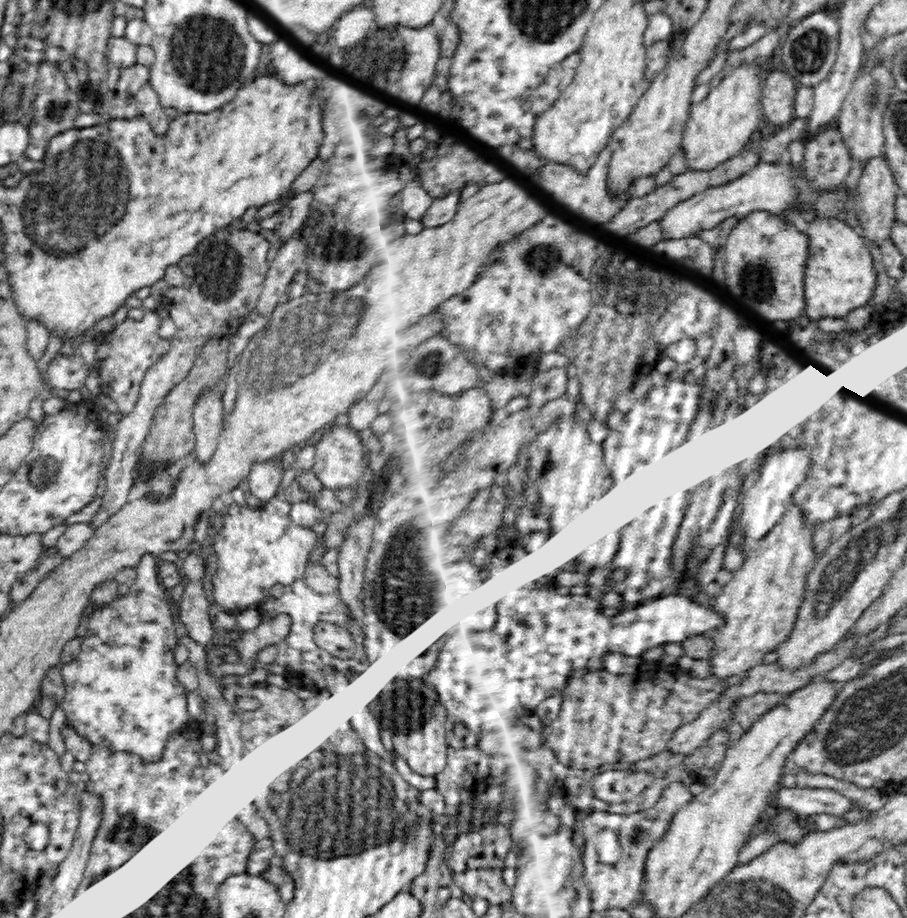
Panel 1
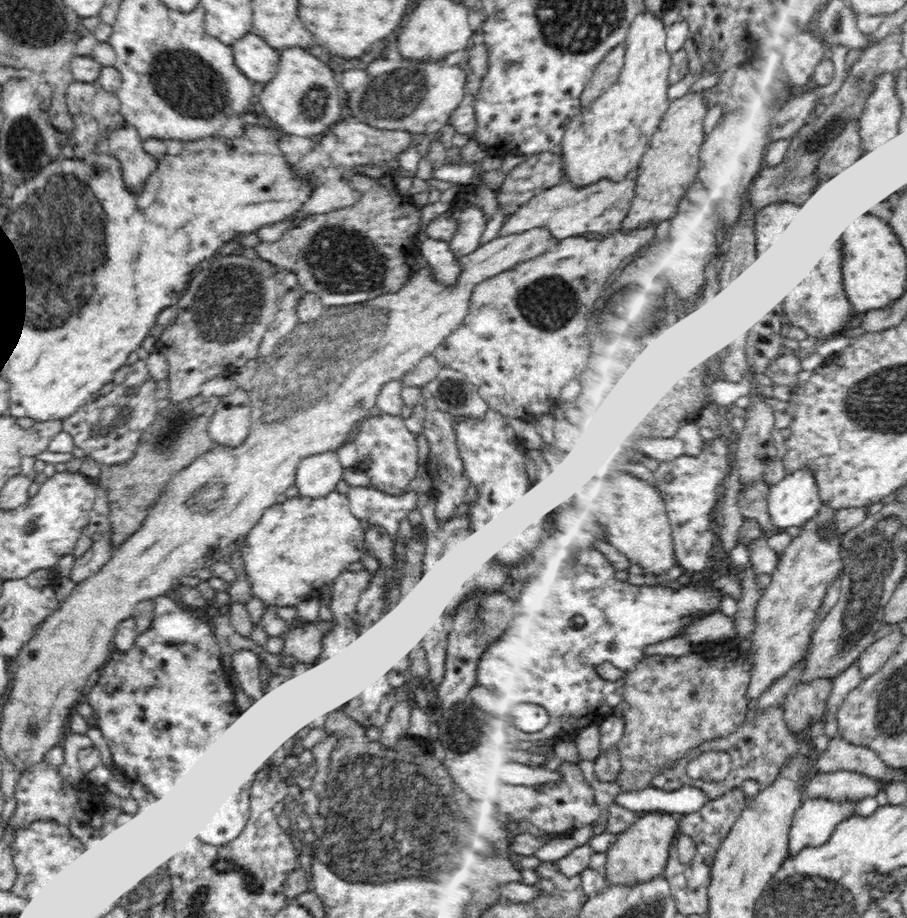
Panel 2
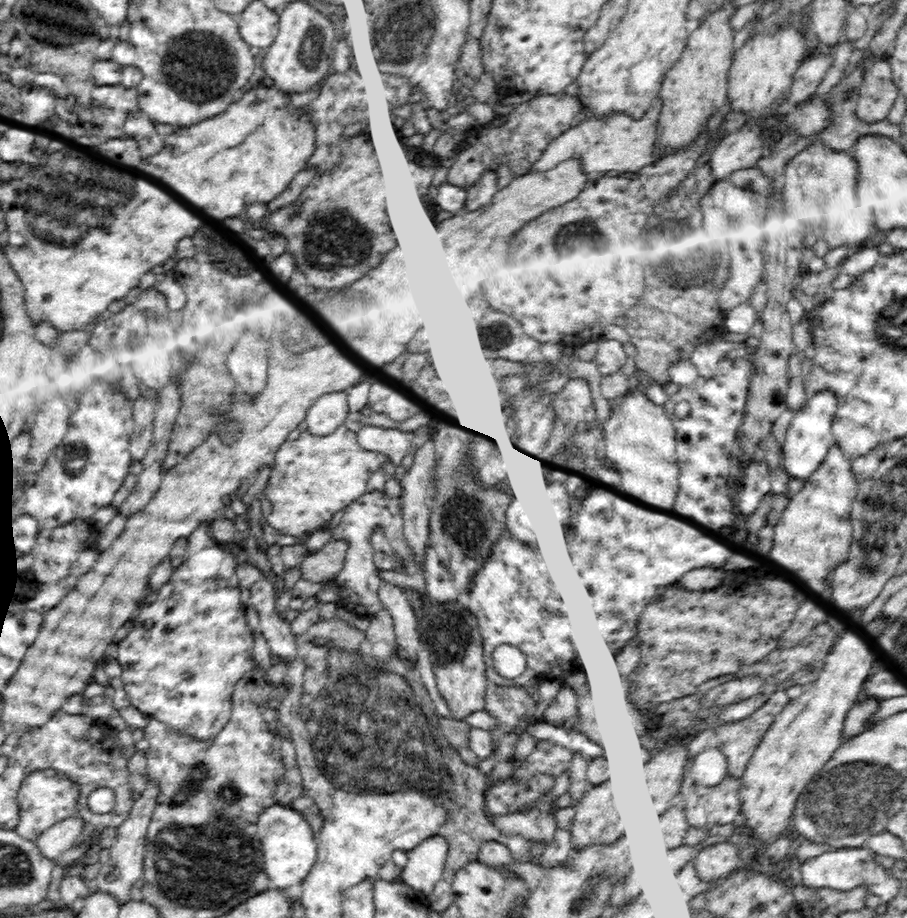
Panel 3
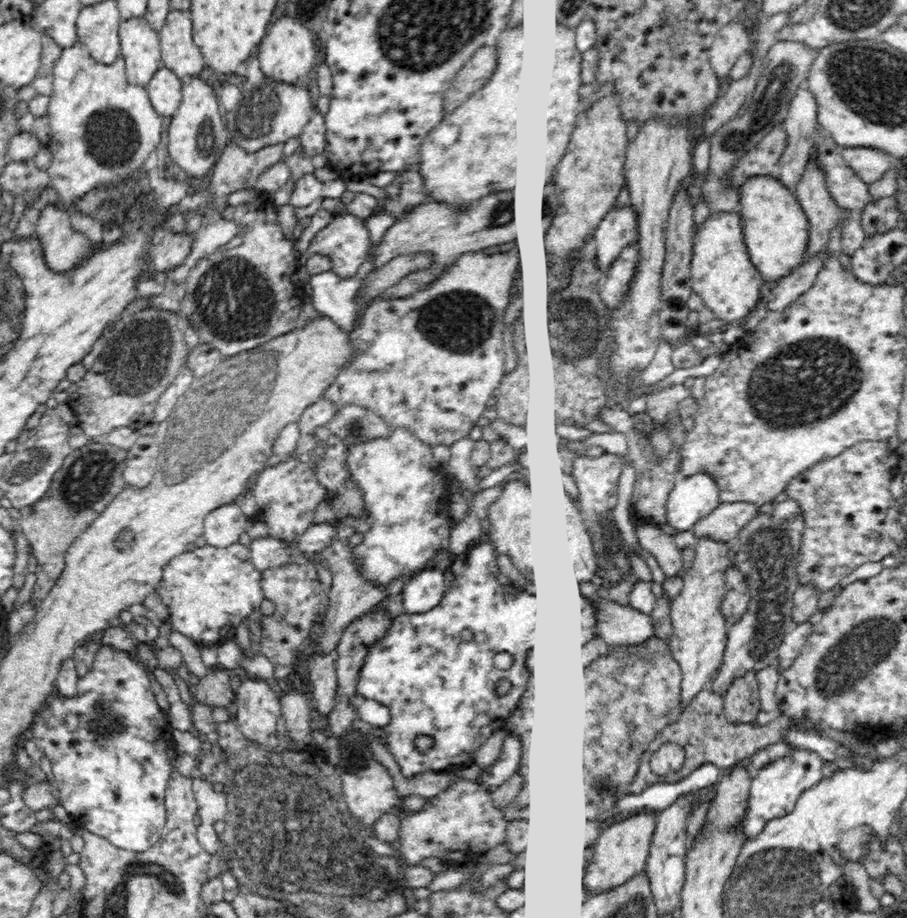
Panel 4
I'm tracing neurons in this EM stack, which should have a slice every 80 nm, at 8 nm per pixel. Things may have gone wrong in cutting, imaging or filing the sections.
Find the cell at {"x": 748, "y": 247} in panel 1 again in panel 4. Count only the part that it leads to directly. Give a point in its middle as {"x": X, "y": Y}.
{"x": 722, "y": 273}

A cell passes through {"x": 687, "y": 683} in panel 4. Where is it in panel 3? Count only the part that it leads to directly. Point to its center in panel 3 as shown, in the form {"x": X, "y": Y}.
{"x": 812, "y": 542}

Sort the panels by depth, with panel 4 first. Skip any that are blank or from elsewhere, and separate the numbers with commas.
4, 2, 3, 1

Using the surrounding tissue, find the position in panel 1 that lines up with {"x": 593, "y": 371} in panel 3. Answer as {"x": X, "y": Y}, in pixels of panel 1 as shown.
{"x": 528, "y": 410}

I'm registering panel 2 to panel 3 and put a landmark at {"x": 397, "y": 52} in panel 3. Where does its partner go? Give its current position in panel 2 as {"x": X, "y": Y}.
{"x": 395, "y": 108}

